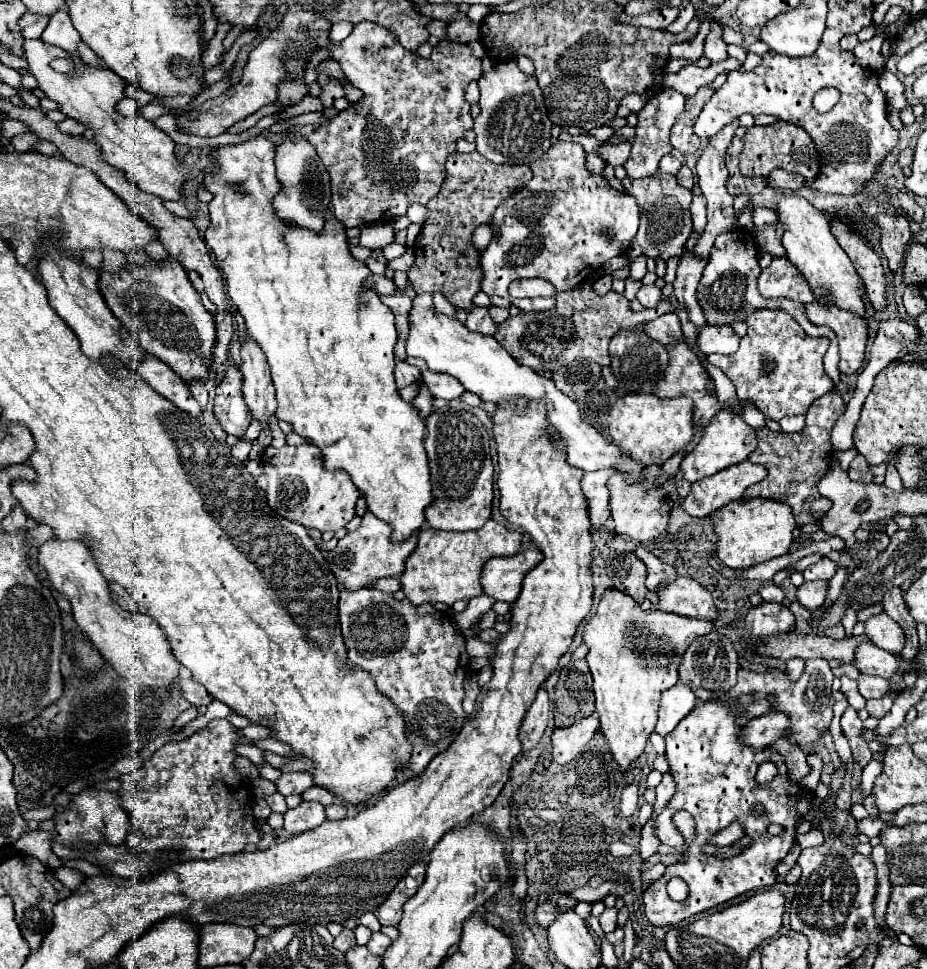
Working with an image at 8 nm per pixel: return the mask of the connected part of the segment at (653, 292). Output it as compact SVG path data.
M651 285L651 287L641 287L637 291L637 301L643 305L643 307L655 307L659 301L661 301L661 289L657 285Z

